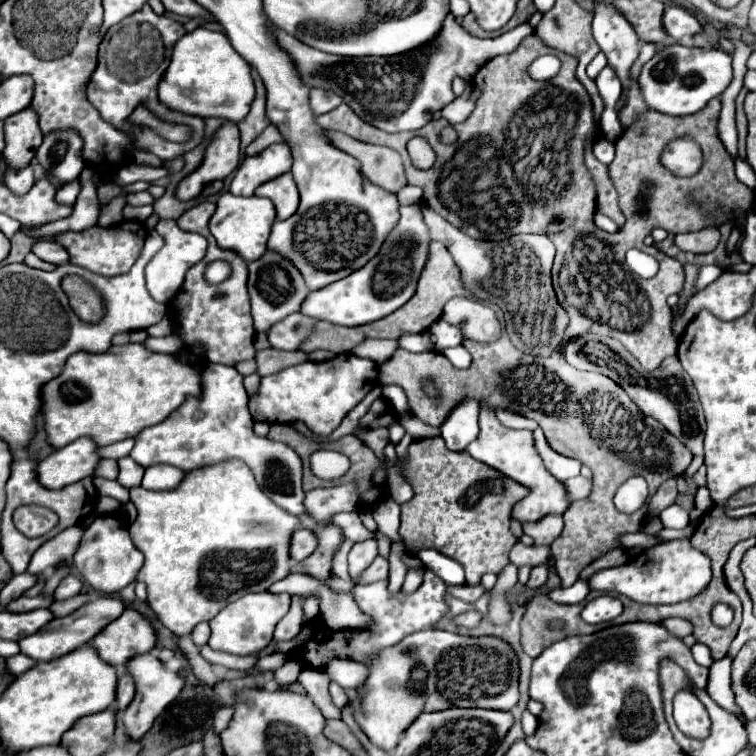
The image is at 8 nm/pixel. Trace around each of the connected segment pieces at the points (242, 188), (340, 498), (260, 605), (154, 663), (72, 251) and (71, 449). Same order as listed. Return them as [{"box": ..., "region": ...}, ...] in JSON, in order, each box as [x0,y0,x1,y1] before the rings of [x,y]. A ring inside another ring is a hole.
[{"box":[229,144,293,196],"region":[[[271,144],[257,156],[247,156],[237,168],[235,178],[229,186],[231,194],[253,196],[255,188],[289,172],[293,164],[293,154],[287,144]]]},{"box":[305,484,357,526],"region":[[[353,484],[311,490],[305,496],[305,508],[317,524],[327,526],[335,514],[353,512],[357,508],[357,490]]]},{"box":[207,592,291,656],"region":[[[255,592],[249,596],[241,596],[241,600],[227,604],[213,620],[209,620],[211,638],[207,644],[213,650],[229,652],[235,656],[255,656],[265,646],[269,646],[277,622],[289,612],[289,604],[291,604],[289,594],[271,594],[271,592],[257,594]]]},{"box":[123,654,183,740],"region":[[[155,654],[133,656],[133,660],[123,666],[123,670],[129,672],[135,682],[135,698],[123,712],[123,726],[129,740],[139,740],[153,726],[153,720],[165,710],[165,706],[179,694],[183,688],[183,678],[179,678],[175,672],[167,672]]]},{"box":[55,222,145,276],"region":[[[123,222],[123,226],[111,226],[111,228],[91,226],[81,232],[61,232],[55,236],[55,240],[69,252],[71,264],[87,268],[89,272],[97,272],[99,276],[117,276],[129,272],[129,268],[137,260],[137,254],[145,240],[145,232],[141,222]],[[137,232],[141,232],[141,238]]]},{"box":[37,438,99,488],"region":[[[77,438],[61,450],[55,450],[37,464],[37,480],[45,488],[63,488],[79,482],[95,470],[99,456],[91,438]]]}]

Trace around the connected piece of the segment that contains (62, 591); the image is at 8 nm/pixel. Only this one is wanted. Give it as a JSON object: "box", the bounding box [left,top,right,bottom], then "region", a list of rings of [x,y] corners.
{"box":[55,574,83,600],"region":[[[71,574],[69,578],[61,580],[61,584],[57,586],[57,590],[55,590],[55,600],[67,600],[67,598],[71,598],[71,596],[81,594],[81,590],[83,590],[83,582],[77,580],[77,578]]]}

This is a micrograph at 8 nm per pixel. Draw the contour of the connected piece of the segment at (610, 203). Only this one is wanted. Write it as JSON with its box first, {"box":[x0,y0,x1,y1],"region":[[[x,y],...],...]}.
{"box":[585,130,625,226],"region":[[[597,130],[589,136],[589,140],[585,142],[585,166],[589,168],[591,176],[593,176],[593,182],[595,182],[595,190],[597,190],[597,212],[609,216],[617,226],[623,226],[625,224],[625,218],[619,210],[619,204],[617,204],[617,192],[609,180],[609,174],[607,174],[607,166],[601,164],[595,156],[593,156],[593,138],[595,138]]]}

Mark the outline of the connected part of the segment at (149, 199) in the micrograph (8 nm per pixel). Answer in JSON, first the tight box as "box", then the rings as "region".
{"box":[127,192,153,206],"region":[[[137,192],[137,194],[127,194],[127,204],[131,206],[143,206],[143,204],[153,204],[153,196],[149,192]]]}

